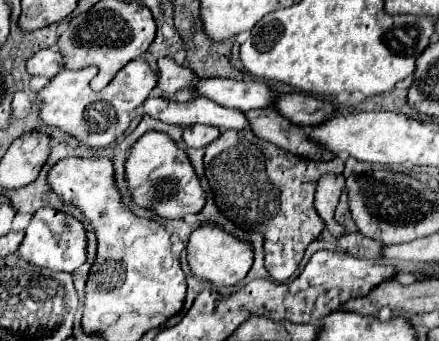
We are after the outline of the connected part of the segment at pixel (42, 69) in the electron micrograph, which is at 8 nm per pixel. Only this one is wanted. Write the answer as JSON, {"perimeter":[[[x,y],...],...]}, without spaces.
{"perimeter":[[[48,47],[48,49],[42,49],[38,51],[36,55],[32,55],[28,61],[26,61],[26,69],[32,77],[48,77],[52,79],[58,71],[62,71],[62,59],[60,59],[60,53],[56,51],[56,47]]]}

